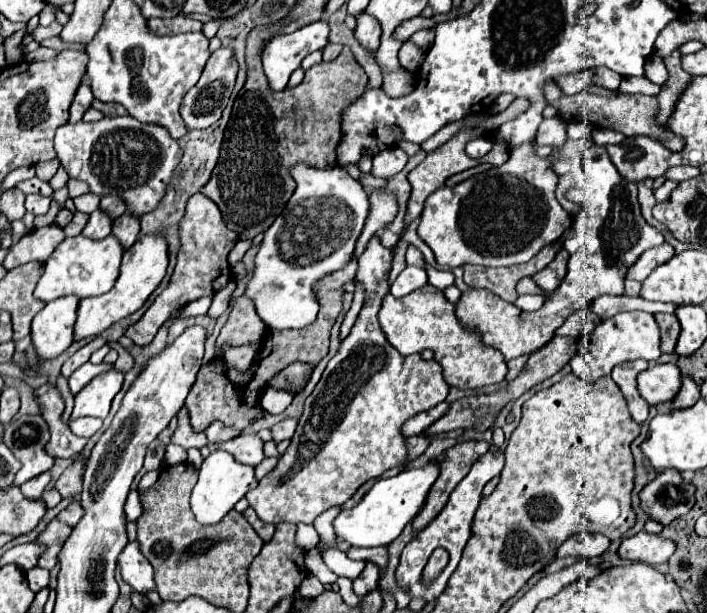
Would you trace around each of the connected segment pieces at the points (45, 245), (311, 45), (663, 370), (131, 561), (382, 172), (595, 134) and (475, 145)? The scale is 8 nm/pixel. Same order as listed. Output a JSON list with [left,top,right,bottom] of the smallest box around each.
[[2,225,66,269],[262,19,328,91],[638,363,680,403],[120,541,156,593],[372,147,408,177],[592,129,626,145],[466,139,492,159]]

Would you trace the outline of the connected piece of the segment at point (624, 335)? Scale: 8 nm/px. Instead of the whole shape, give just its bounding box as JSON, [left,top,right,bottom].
[570,311,660,385]

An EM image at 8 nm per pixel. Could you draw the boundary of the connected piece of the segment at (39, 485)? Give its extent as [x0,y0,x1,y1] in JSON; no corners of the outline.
[20,473,50,497]

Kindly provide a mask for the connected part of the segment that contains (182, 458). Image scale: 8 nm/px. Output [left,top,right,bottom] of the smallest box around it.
[164,443,186,465]

